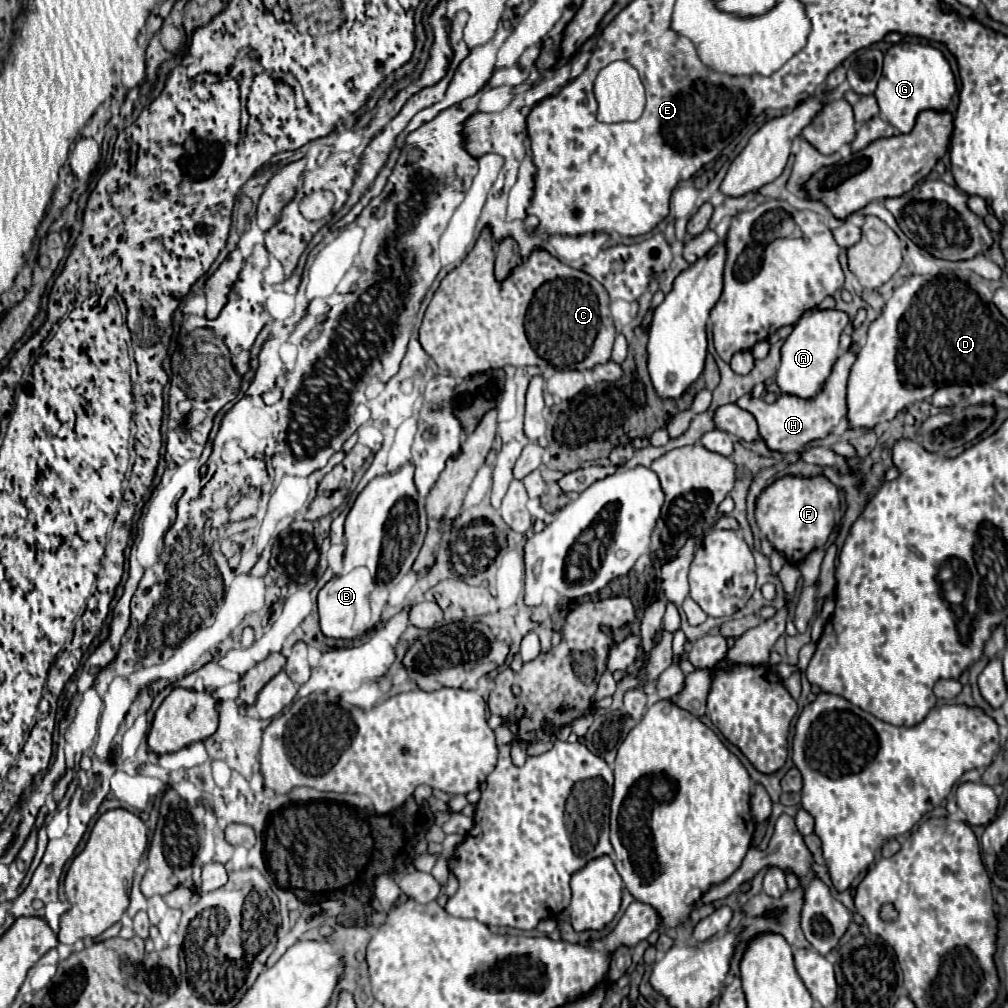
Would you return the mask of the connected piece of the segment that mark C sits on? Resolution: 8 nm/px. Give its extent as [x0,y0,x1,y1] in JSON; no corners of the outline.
[420,228,616,380]

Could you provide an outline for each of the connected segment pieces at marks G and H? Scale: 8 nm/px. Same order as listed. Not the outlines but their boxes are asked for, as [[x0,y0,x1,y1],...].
[[874,42,956,134],[736,344,858,452]]

